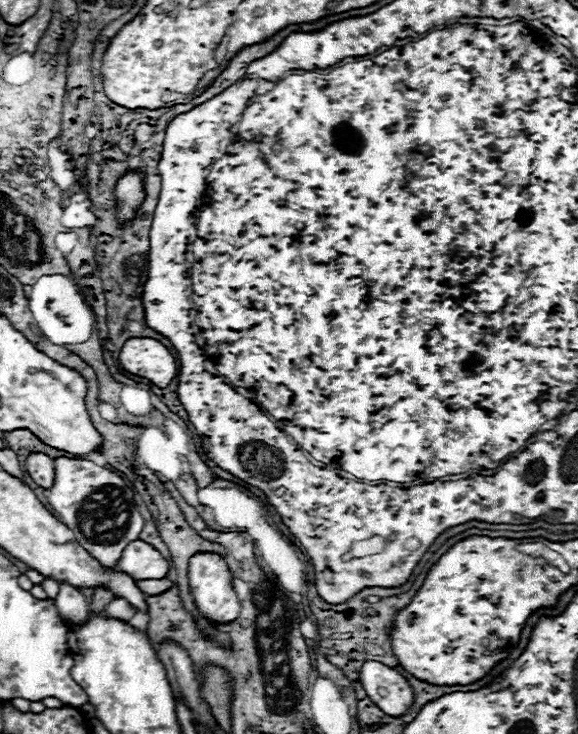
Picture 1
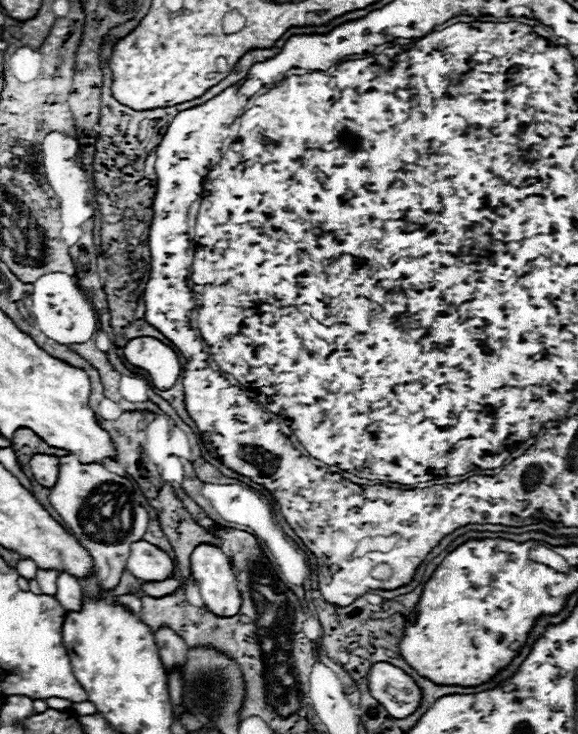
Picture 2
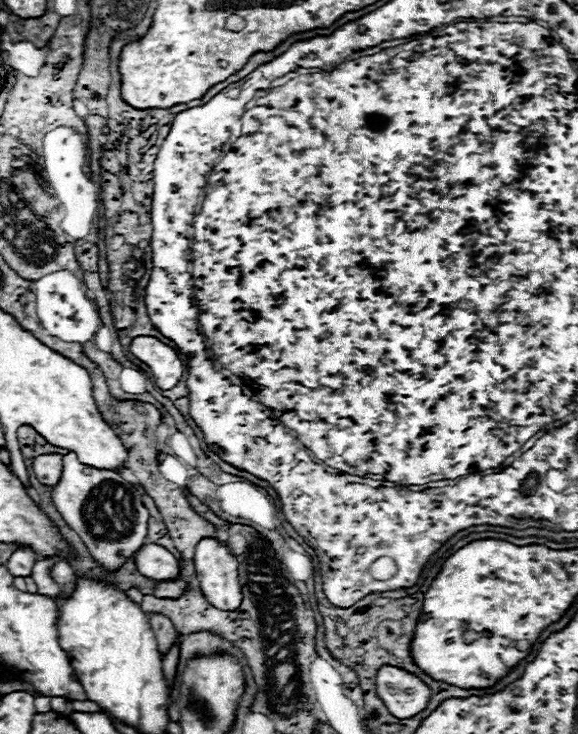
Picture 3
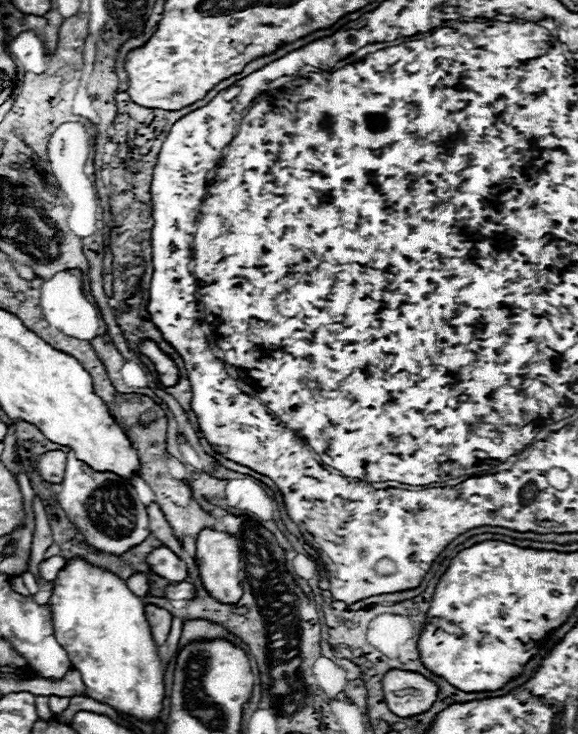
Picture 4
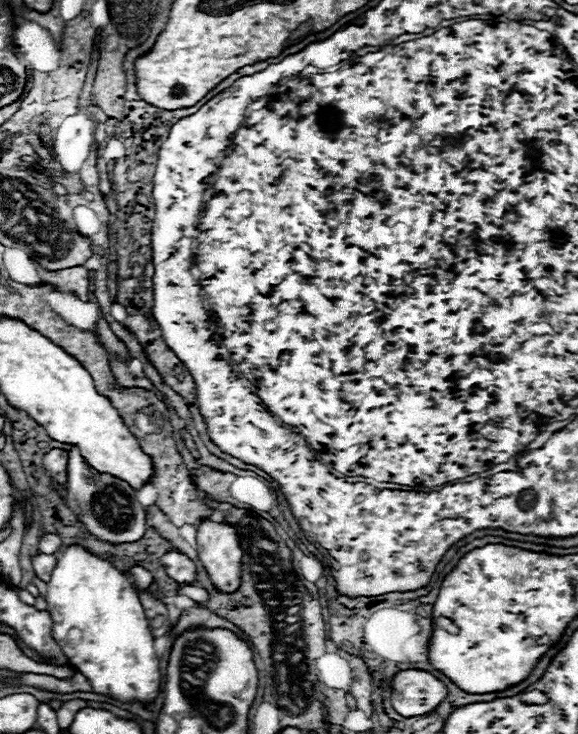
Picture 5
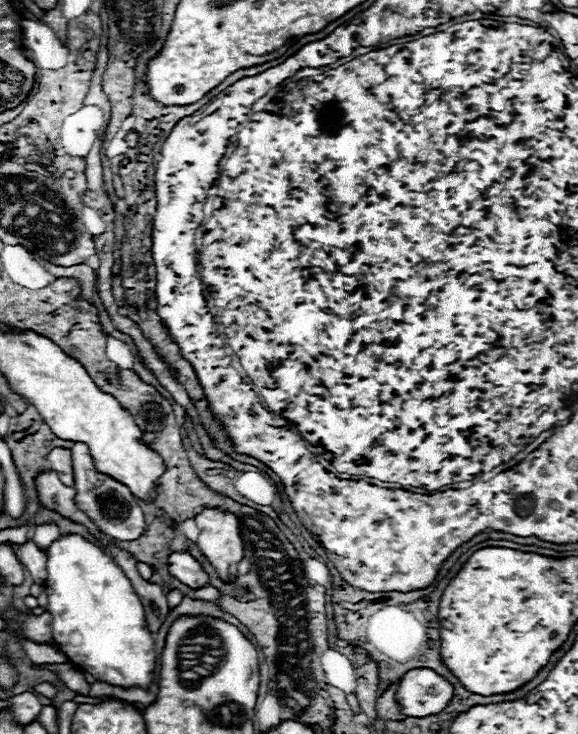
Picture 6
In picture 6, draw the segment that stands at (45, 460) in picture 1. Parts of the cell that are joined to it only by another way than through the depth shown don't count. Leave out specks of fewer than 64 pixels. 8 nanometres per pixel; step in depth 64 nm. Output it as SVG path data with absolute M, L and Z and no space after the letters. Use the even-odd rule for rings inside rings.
M54 448L54 450L48 454L48 462L50 462L50 468L60 476L60 480L62 480L66 486L72 486L72 484L74 484L72 454L70 454L68 448Z

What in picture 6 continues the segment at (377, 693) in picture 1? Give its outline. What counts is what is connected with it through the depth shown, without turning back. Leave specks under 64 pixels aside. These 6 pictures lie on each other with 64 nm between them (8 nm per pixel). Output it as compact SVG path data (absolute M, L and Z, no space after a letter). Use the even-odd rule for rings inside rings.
M414 668L404 674L396 700L406 716L426 718L440 714L454 698L454 686L430 668Z

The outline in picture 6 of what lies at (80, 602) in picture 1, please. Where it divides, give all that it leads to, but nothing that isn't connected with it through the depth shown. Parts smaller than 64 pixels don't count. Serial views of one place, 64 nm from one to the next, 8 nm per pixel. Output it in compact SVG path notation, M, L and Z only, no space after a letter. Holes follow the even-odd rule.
M32 540L24 544L12 544L12 548L14 548L18 562L24 564L28 572L32 574L34 582L44 582L48 576L46 574L46 552L42 552Z

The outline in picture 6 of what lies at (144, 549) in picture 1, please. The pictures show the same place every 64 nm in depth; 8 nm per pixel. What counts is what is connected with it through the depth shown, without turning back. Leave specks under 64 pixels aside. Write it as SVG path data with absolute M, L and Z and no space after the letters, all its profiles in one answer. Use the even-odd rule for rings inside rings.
M188 552L170 554L168 570L172 576L176 576L182 584L188 584L190 588L202 588L208 584L208 574L204 572L202 564Z

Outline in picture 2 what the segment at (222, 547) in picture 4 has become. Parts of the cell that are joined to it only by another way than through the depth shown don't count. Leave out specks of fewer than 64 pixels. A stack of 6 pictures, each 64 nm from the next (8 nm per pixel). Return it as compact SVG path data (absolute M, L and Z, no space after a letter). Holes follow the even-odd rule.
M200 544L192 552L192 574L200 586L202 600L218 616L234 616L240 610L242 596L234 568L226 554L212 544Z

